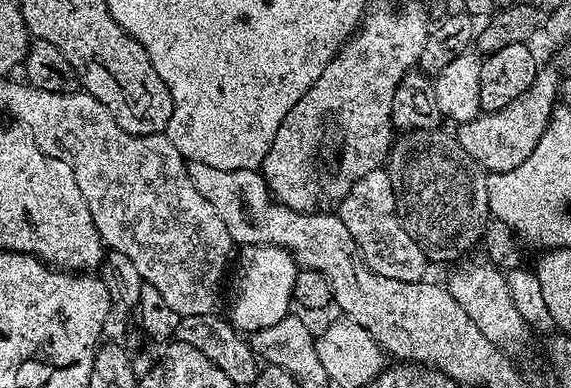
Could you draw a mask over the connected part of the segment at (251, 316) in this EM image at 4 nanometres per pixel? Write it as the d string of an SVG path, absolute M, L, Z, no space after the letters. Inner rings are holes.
M251 244L237 253L238 269L234 272L234 293L230 296L228 320L239 333L253 334L268 326L276 326L291 315L294 287L300 265L293 254L271 244Z

